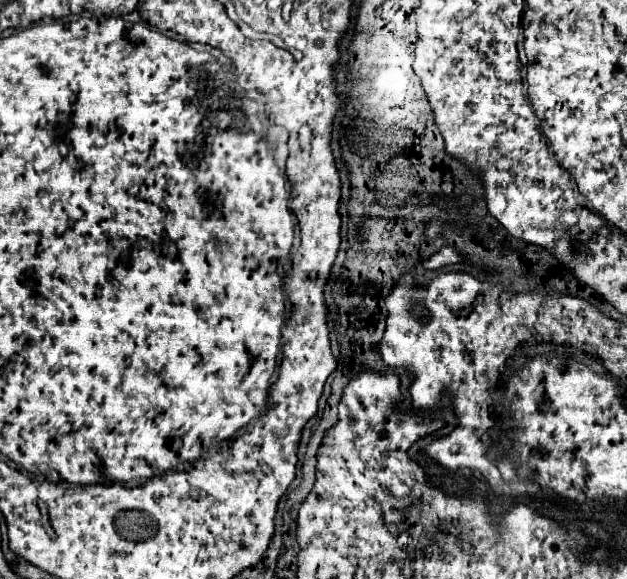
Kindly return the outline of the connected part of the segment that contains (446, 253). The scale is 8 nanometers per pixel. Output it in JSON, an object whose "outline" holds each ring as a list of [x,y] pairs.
{"outline":[[[442,247],[442,249],[440,249],[438,253],[434,253],[430,259],[424,259],[422,265],[424,265],[426,269],[438,269],[438,267],[442,267],[442,265],[456,263],[456,261],[462,261],[462,257],[460,257],[454,249],[450,249],[450,247]]]}

